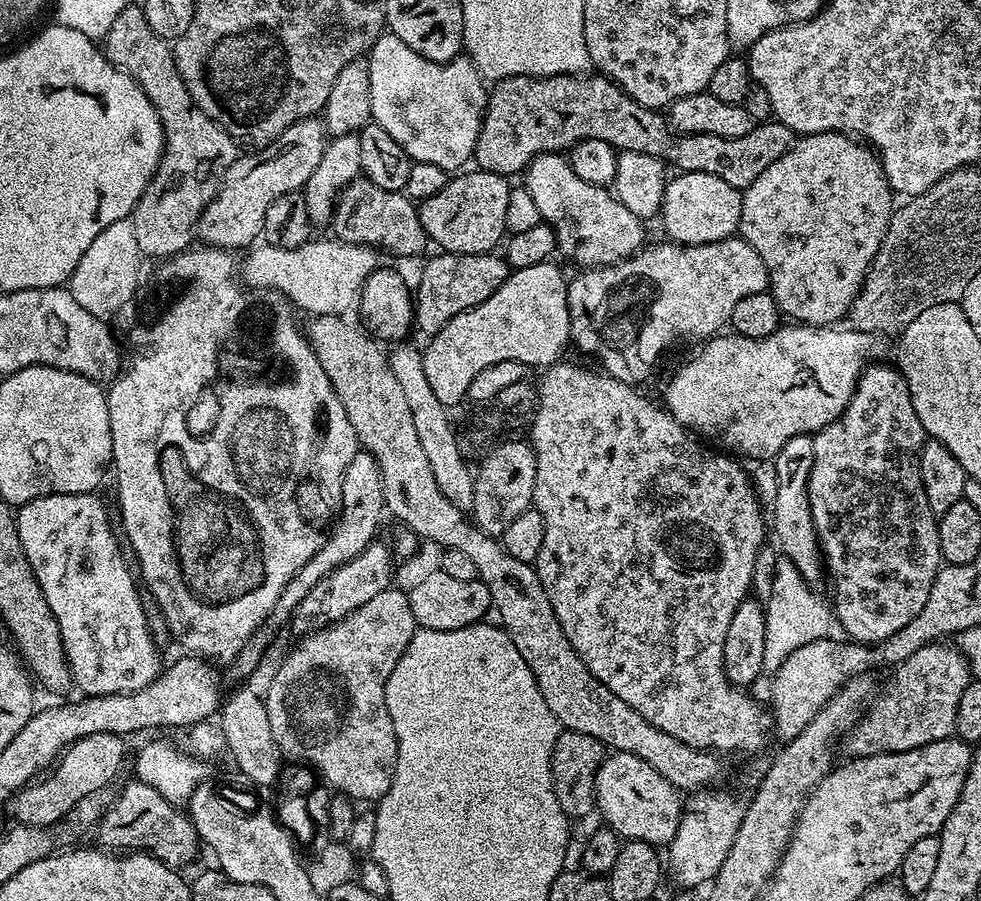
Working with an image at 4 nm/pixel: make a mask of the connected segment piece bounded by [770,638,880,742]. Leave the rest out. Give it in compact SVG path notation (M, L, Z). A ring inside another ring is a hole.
M836 638L815 640L790 654L782 666L772 673L772 709L770 715L774 721L775 735L781 736L781 741L787 742L798 738L806 726L820 710L834 698L834 694L842 685L855 680L867 670L871 664L880 660L879 651L873 650L867 644L843 642L839 644Z

